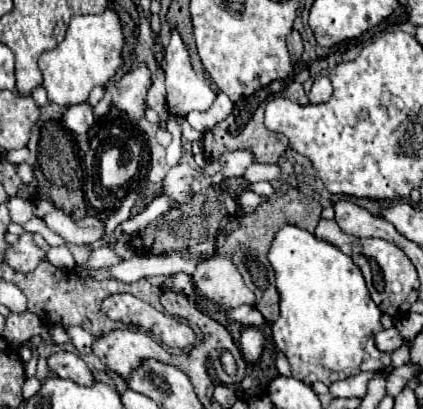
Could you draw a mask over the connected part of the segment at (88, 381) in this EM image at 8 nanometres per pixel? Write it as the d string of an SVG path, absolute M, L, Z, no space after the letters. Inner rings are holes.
M58 350L56 354L52 354L48 358L48 364L50 364L52 372L60 378L68 378L80 386L92 386L94 384L92 372L88 370L88 366L82 362L82 358L78 354Z

